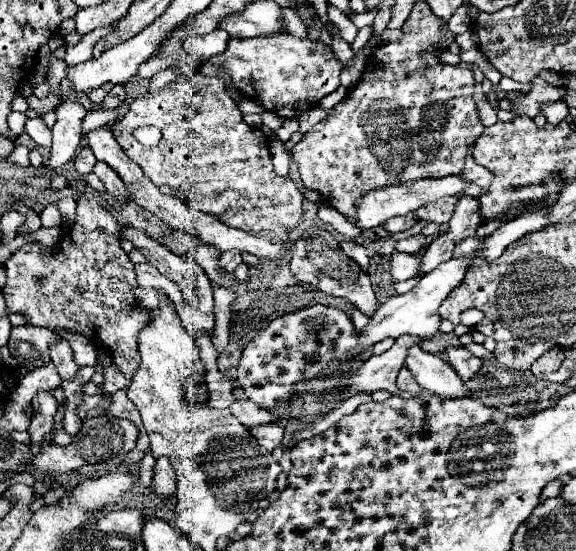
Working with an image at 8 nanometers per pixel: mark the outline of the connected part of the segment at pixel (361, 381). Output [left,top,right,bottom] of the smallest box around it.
[337,335,423,403]

